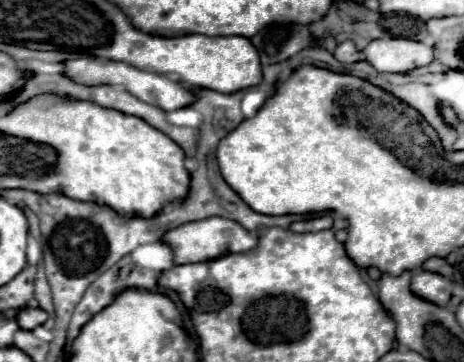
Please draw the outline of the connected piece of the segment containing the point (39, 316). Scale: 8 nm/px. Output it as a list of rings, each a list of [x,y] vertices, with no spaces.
[[[22,309],[22,311],[18,311],[16,321],[18,321],[20,329],[32,331],[34,327],[42,325],[42,323],[46,321],[46,317],[48,317],[48,315],[46,315],[46,311],[42,311],[42,309]]]

